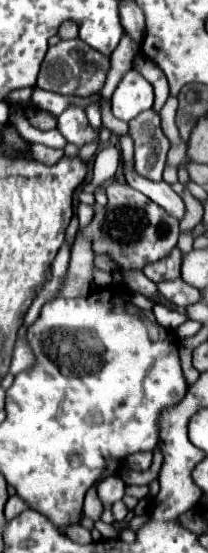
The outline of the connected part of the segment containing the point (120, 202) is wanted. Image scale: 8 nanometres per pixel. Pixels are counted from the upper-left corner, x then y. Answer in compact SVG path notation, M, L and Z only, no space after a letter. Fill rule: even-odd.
M109 182L107 186L107 206L97 208L93 220L85 226L79 228L79 238L85 238L91 242L91 248L95 254L103 254L109 256L119 270L143 270L147 264L153 264L161 258L165 258L175 246L177 246L177 238L179 238L179 224L173 222L171 218L167 218L167 214L149 198L145 198L145 194L141 194L139 190L131 188L129 184L119 184L119 182Z

